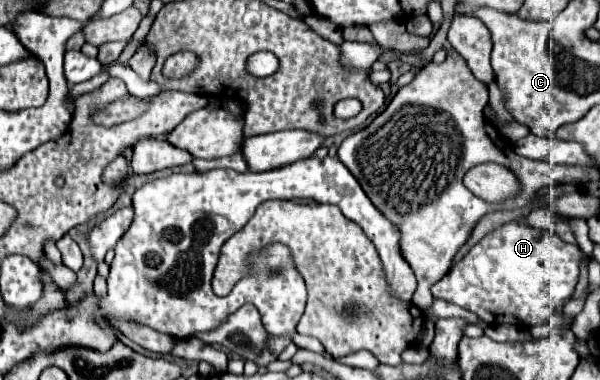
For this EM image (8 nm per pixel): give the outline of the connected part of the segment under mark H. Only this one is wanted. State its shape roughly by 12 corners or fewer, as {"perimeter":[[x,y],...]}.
{"perimeter":[[519,221],[475,243],[433,297],[489,325],[547,323],[577,245]]}

